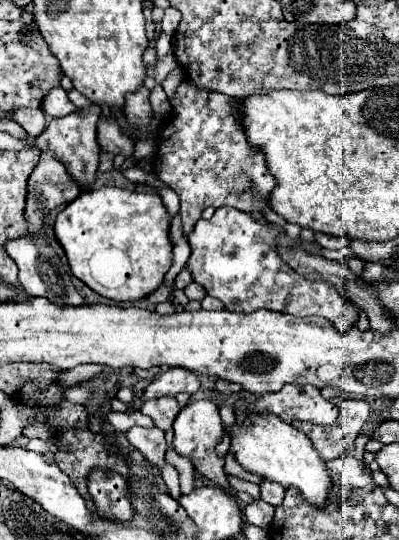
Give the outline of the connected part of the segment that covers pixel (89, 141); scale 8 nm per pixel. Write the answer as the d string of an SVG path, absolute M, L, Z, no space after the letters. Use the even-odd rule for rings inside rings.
M93 105L89 109L79 109L77 113L71 113L67 117L53 119L49 123L49 127L39 137L35 137L35 141L31 143L31 147L37 147L39 151L53 151L57 161L61 161L65 165L67 173L73 177L73 181L77 181L77 185L83 191L87 191L95 183L95 175L97 175L101 149L97 145L95 129L97 129L99 113L101 113L101 109L97 105Z

